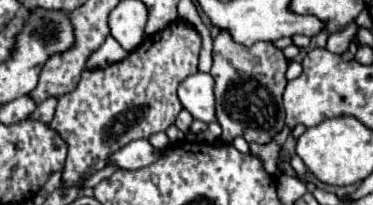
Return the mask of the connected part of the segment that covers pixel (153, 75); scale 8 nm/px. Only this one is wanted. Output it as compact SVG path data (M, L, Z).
M173 21L169 23L163 31L147 37L137 49L129 53L119 63L113 63L105 69L93 69L93 71L83 71L81 79L75 87L75 91L61 95L55 117L49 123L59 135L67 141L69 153L63 169L63 185L77 185L95 171L101 171L107 165L107 159L111 153L119 151L133 139L147 139L153 133L165 131L169 125L175 123L175 117L183 109L179 97L177 97L177 87L183 79L187 79L191 73L197 73L197 57L201 49L201 35L197 29L187 23L187 21Z

